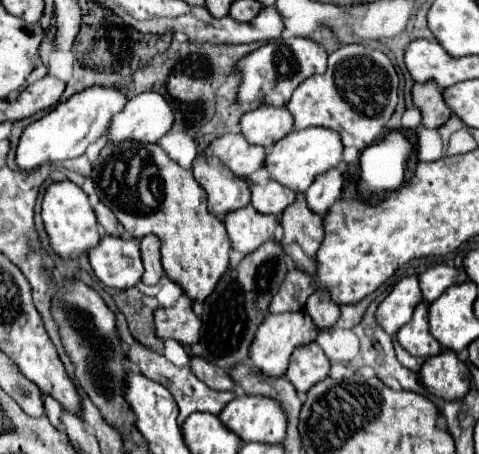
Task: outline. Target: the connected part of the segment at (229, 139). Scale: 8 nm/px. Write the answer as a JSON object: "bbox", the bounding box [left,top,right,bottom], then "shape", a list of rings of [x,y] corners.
{"bbox":[204,133,266,177],"shape":[[[226,133],[208,145],[204,149],[204,155],[216,155],[226,167],[230,167],[234,175],[250,177],[254,171],[264,167],[266,149],[246,143],[244,135],[240,133]]]}

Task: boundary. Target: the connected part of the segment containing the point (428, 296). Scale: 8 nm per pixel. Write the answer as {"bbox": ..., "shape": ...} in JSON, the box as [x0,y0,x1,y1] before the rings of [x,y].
{"bbox":[420,265,458,301],"shape":[[[434,265],[420,275],[420,289],[426,301],[436,301],[452,283],[456,283],[458,271],[448,265]]]}

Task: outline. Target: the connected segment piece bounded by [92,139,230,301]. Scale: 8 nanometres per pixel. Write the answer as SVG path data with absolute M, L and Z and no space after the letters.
M128 139L124 143L106 143L102 147L98 159L92 165L92 179L96 195L118 217L126 233L136 239L142 239L148 233L158 235L158 239L162 241L162 265L166 275L178 285L182 285L184 293L192 301L204 301L228 269L230 239L222 219L216 219L208 211L204 189L200 187L200 183L196 183L192 171L180 167L156 143L132 143Z

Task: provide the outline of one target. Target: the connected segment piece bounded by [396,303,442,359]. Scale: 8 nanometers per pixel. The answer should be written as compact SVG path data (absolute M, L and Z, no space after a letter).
M420 303L414 309L412 319L398 329L396 333L400 345L414 357L430 357L430 355L438 355L442 345L430 335L428 331L428 309L424 303Z

